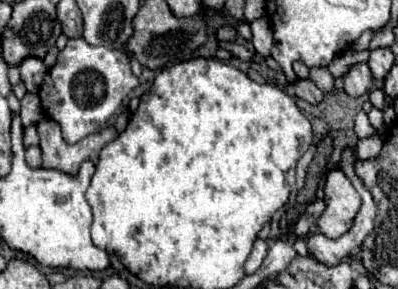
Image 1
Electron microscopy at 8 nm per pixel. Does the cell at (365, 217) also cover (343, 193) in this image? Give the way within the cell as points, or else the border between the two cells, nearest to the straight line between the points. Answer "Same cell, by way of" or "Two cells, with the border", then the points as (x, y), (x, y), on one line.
Two cells, with the border (331, 238), (340, 238), (351, 229), (362, 202), (360, 194), (353, 186), (351, 179), (339, 166)

